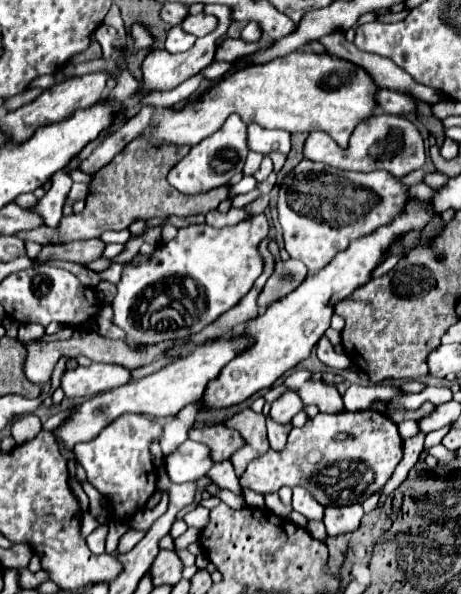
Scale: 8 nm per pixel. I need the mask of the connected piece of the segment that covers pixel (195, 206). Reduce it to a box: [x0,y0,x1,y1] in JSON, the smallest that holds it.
[17,139,227,245]

